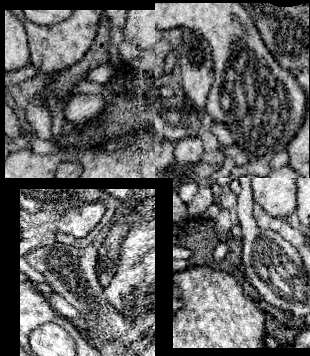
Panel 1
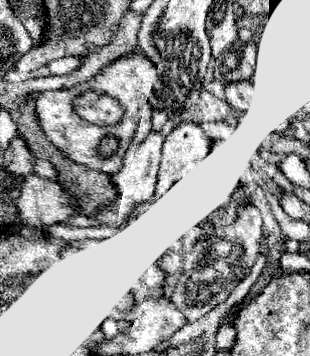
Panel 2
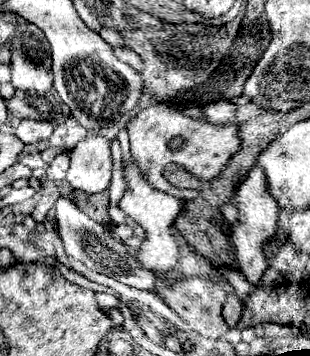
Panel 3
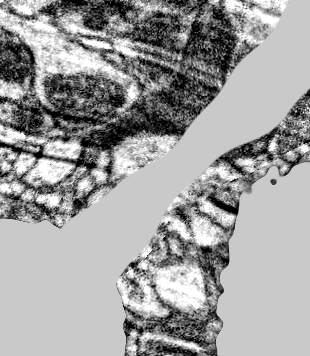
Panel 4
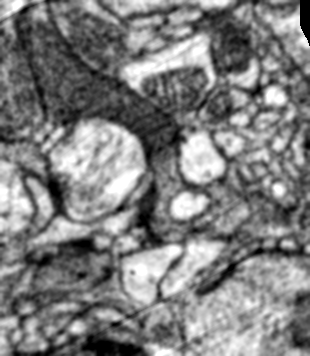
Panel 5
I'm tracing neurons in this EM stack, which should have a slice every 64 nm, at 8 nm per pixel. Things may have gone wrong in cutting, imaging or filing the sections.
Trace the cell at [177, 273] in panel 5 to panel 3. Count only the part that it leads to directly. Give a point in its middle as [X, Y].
[81, 236]

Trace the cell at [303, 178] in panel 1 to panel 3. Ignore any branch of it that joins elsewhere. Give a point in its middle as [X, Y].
[156, 211]

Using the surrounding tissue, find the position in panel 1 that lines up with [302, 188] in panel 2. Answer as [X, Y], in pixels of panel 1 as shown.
[196, 203]

